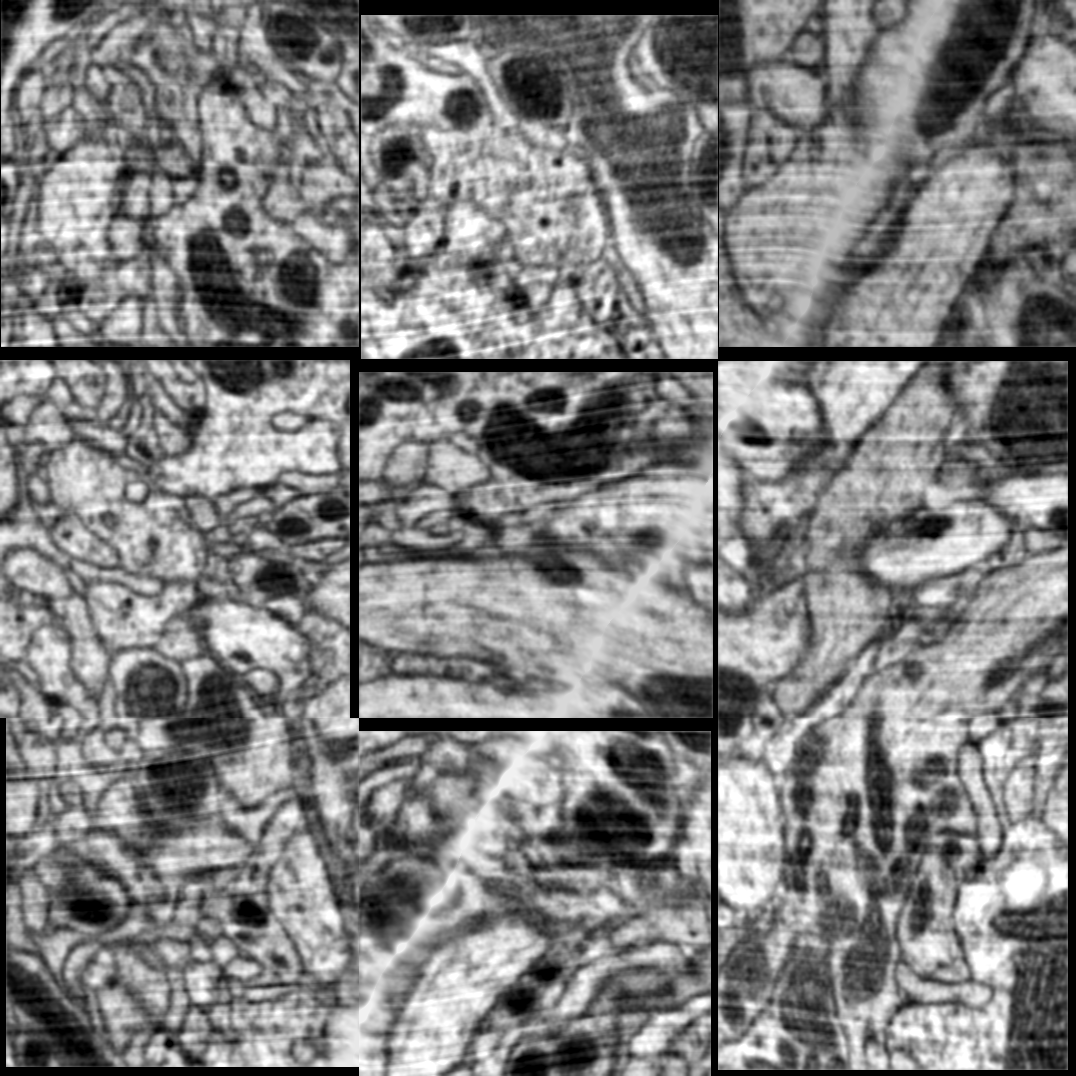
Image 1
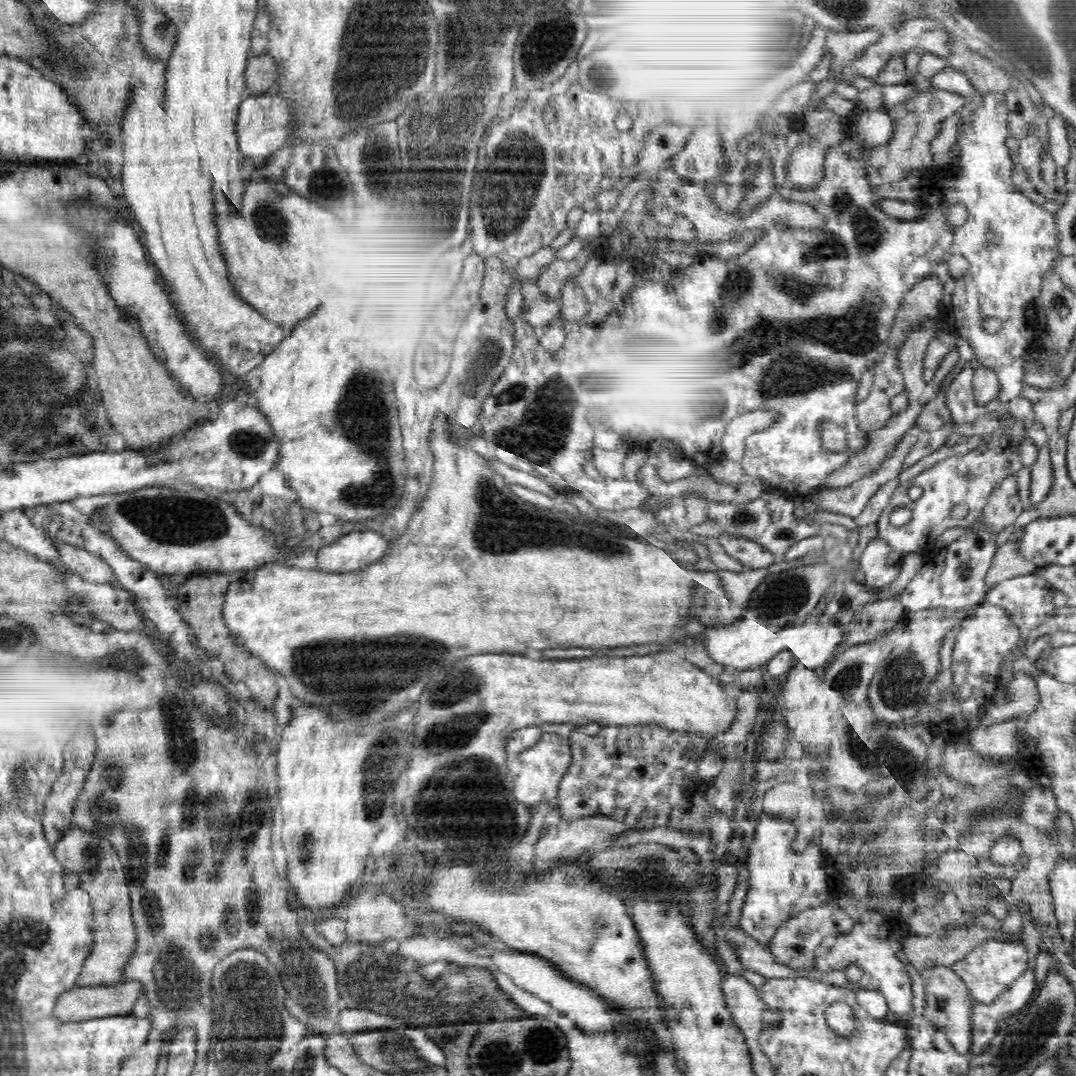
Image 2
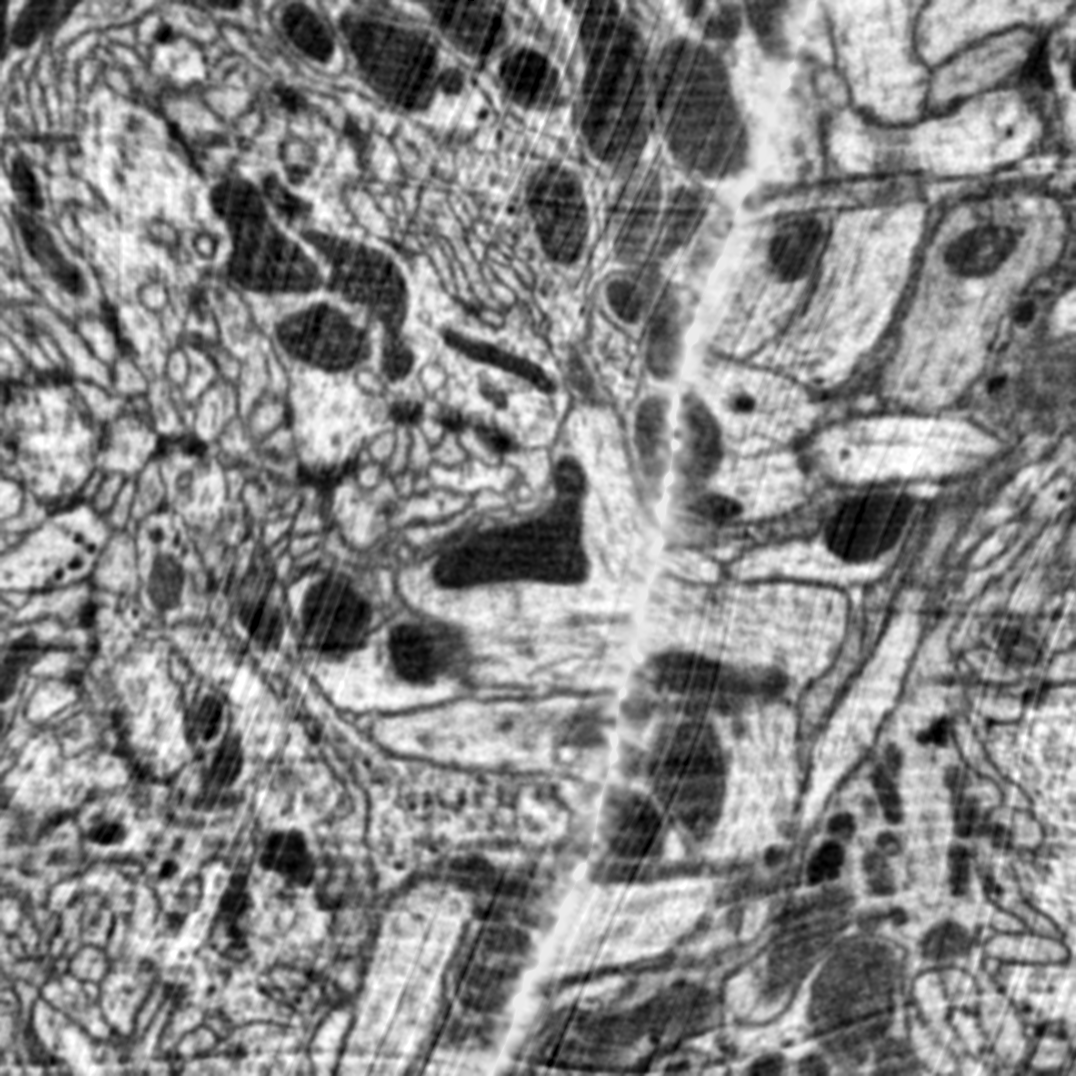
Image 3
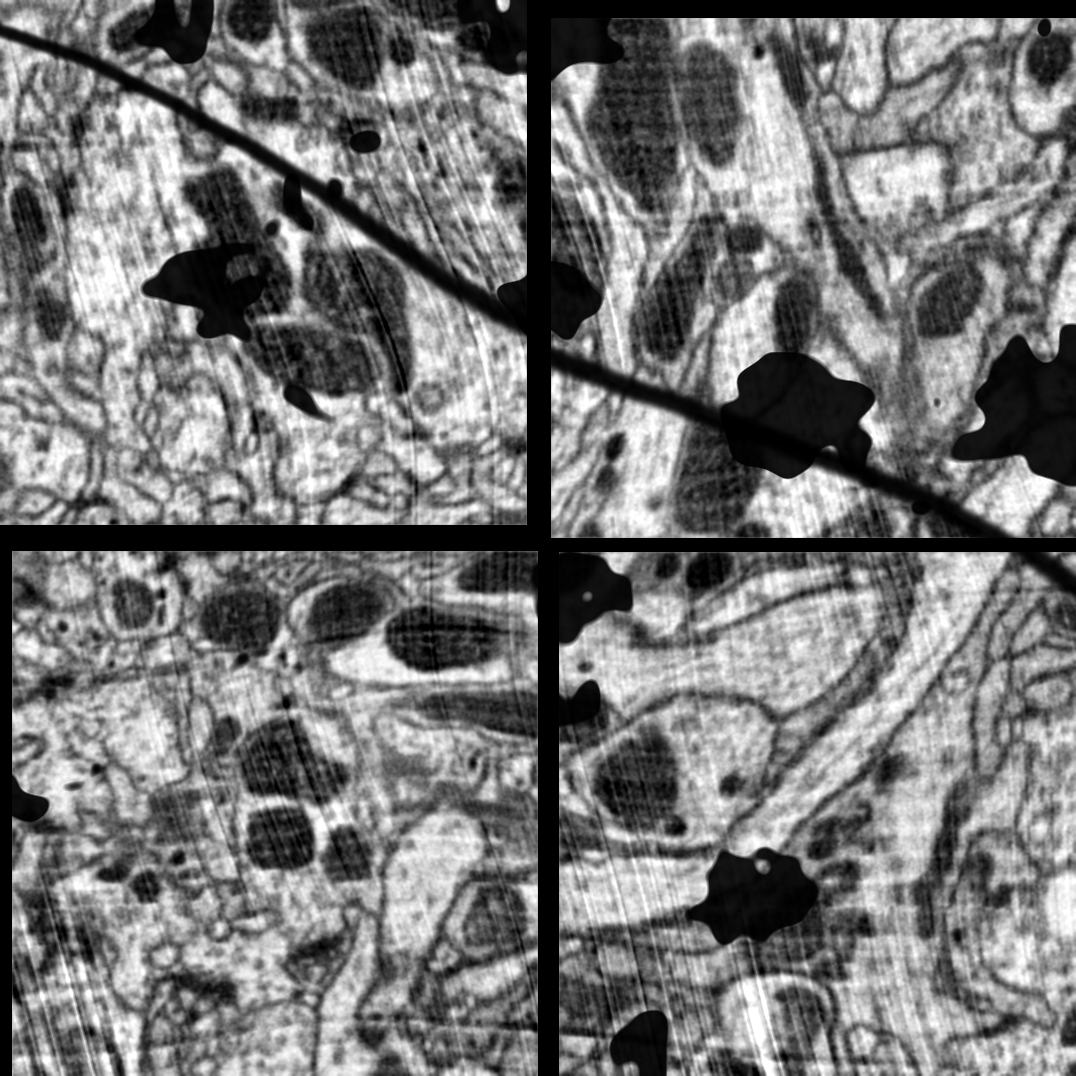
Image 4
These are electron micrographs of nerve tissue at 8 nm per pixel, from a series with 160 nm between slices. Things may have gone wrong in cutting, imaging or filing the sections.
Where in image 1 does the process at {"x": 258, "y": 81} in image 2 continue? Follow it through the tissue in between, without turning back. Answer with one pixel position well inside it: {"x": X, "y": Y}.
{"x": 807, "y": 50}

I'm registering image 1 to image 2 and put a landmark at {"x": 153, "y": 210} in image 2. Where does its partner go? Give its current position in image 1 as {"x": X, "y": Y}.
{"x": 903, "y": 195}

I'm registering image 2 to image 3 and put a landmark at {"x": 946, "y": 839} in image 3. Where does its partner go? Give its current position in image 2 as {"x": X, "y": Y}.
{"x": 146, "y": 861}

